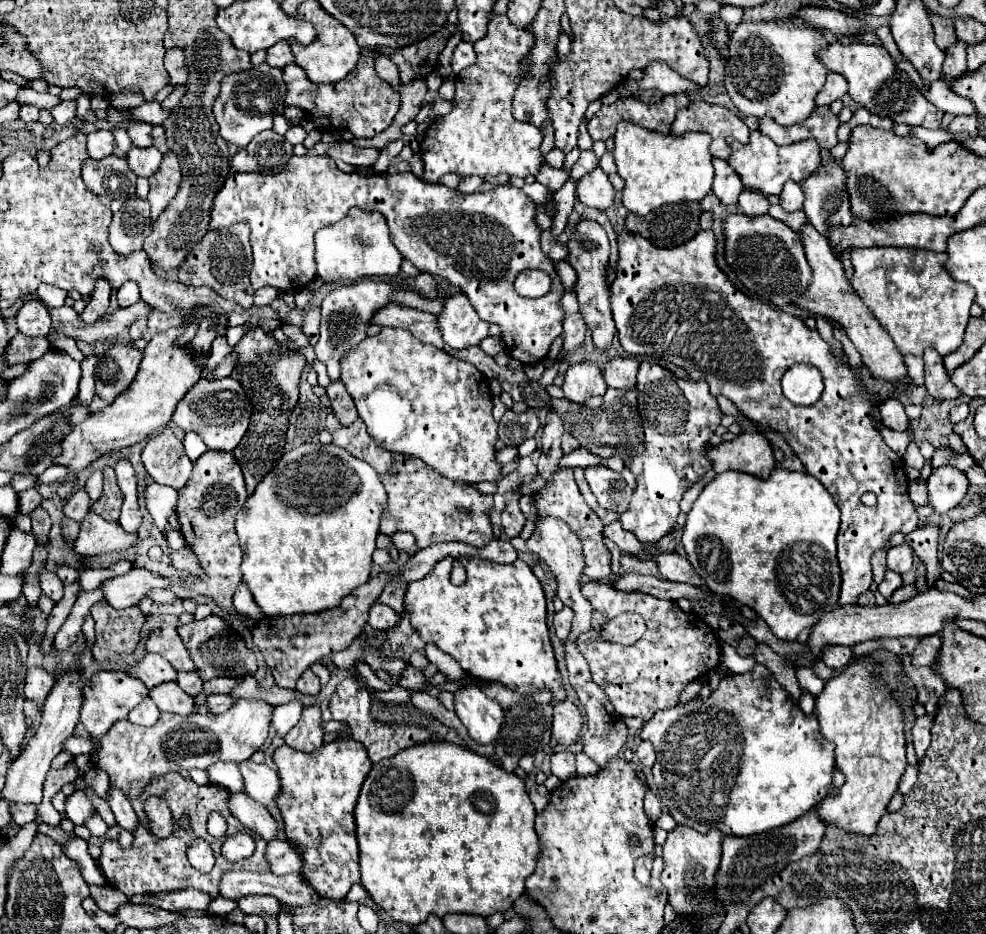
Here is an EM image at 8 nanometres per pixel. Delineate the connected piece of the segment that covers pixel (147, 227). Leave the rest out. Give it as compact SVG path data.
M143 198L127 200L117 214L113 214L113 222L109 228L109 244L119 254L131 254L143 248L143 240L151 232L151 216L149 204Z

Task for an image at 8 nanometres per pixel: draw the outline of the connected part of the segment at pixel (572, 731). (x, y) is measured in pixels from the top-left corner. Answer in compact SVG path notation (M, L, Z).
M567 698L565 702L555 704L555 708L553 708L553 738L559 744L563 744L563 746L575 744L581 726L583 726L581 712L573 700Z

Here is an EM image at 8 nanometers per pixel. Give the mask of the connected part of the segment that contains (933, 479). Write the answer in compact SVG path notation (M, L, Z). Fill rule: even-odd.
M941 466L933 470L933 474L927 480L927 486L929 506L933 506L937 514L945 514L961 504L961 500L967 494L969 480L961 470L953 466Z

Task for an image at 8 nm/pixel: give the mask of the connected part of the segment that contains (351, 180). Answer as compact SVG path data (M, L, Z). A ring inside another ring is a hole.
M305 154L305 156L293 156L293 158L287 162L287 166L283 168L283 172L279 172L277 176L265 176L265 174L233 174L233 176L229 176L227 182L223 184L223 188L219 190L217 198L215 198L215 204L213 204L213 210L211 210L211 224L209 224L209 228L215 230L215 228L231 226L231 224L235 224L235 222L239 222L239 220L247 220L247 222L251 224L251 246L253 246L253 256L255 256L253 268L251 268L251 274L249 274L253 288L259 290L259 288L263 288L263 286L273 286L273 288L277 288L277 290L295 294L295 292L303 290L303 288L317 276L317 272L315 272L315 240L313 240L315 232L317 232L319 228L323 228L323 226L329 226L329 224L339 222L339 220L347 214L347 210L353 208L353 206L357 206L357 208L361 208L361 210L377 210L377 212L381 212L381 214L387 218L387 224L389 224L389 230L391 230L391 240L393 240L395 248L403 254L403 258L407 258L407 260L409 260L413 266L417 266L421 272L429 272L429 274L433 274L433 276L441 276L443 280L447 280L447 282L451 282L453 286L457 286L463 294L467 294L469 302L473 304L473 308L477 310L477 314L481 316L481 320L485 320L485 322L489 322L489 324L497 324L497 326L501 328L503 346L507 348L507 352L509 352L511 358L515 358L515 360L521 362L523 366L533 366L533 364L541 362L541 360L549 354L549 348L551 348L553 340L555 340L555 338L561 334L561 330L563 330L563 316L565 316L565 314L563 314L563 308L561 308L561 296L565 294L565 290L563 290L563 286L561 286L561 282L559 282L559 276L557 276L557 272L555 272L553 260L541 250L541 232L543 232L543 230L541 230L541 228L537 226L537 222L535 222L537 206L535 206L533 200L527 198L527 194L525 194L521 188L515 188L515 186L497 186L497 188L493 188L493 190L489 190L489 192L459 194L457 190L451 190L451 188L447 188L447 186L427 184L425 180L421 180L421 178L417 178L417 176L413 176L413 174L407 174L407 172L399 172L399 174L389 174L389 172L385 172L385 174L375 174L375 176L371 176L371 178L365 178L365 176L359 176L357 172L343 172L329 156L307 156L307 154ZM527 268L539 268L539 270L545 270L545 272L551 276L551 282L553 282L553 284L551 284L549 294L545 294L543 298L523 298L523 296L519 296L519 294L515 292L513 282L515 282L517 274L523 272L523 270L527 270Z

